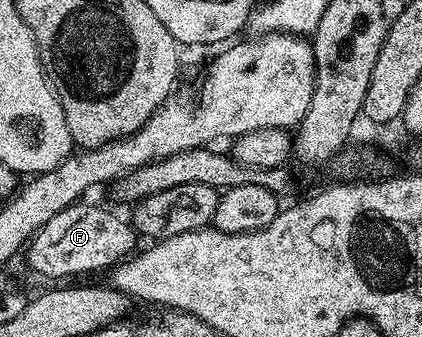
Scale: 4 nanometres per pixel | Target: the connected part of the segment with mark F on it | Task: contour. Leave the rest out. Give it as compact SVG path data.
M73 204L67 206L58 216L46 220L46 224L38 231L26 247L28 254L28 266L36 274L44 278L64 278L60 280L72 280L75 274L92 274L95 270L107 271L115 264L122 262L125 256L131 255L132 245L138 241L133 227L127 221L124 222L116 214L103 210L100 206L84 206L85 204Z

